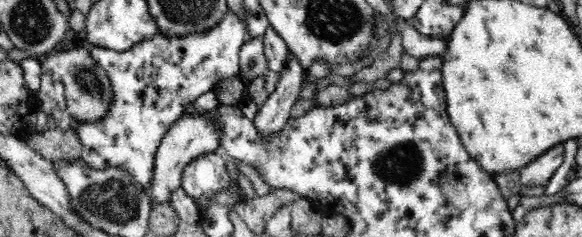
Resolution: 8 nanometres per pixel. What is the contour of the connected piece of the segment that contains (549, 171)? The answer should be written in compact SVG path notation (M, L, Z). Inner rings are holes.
M566 141L556 143L546 153L538 155L528 167L520 169L520 181L524 187L546 187L550 183L552 175L564 161L564 143Z

